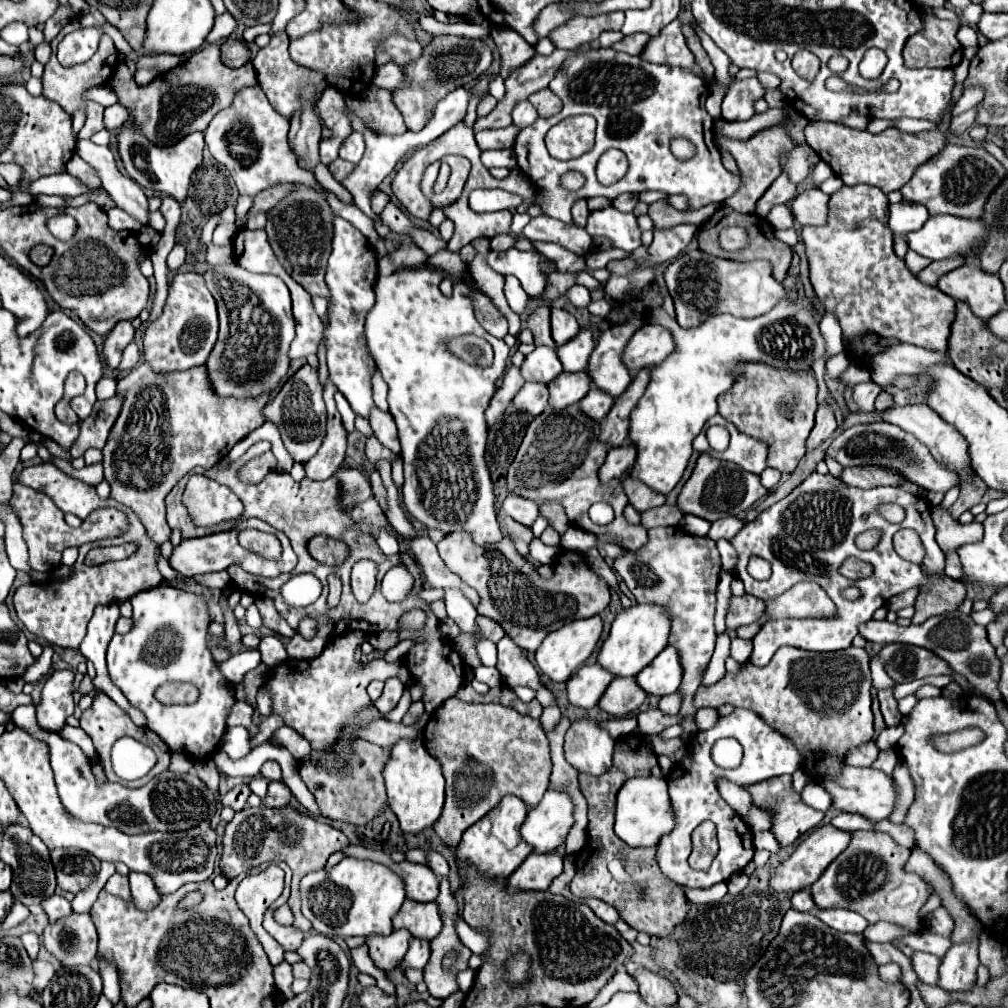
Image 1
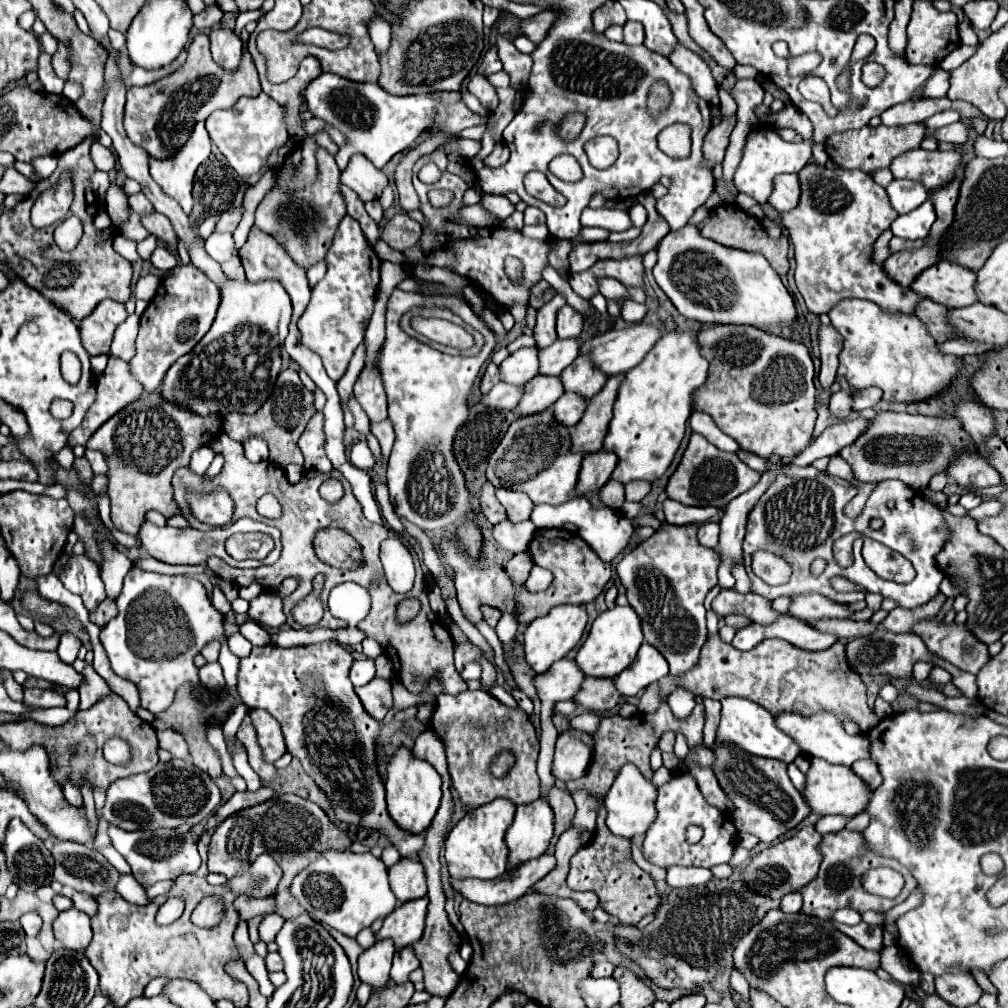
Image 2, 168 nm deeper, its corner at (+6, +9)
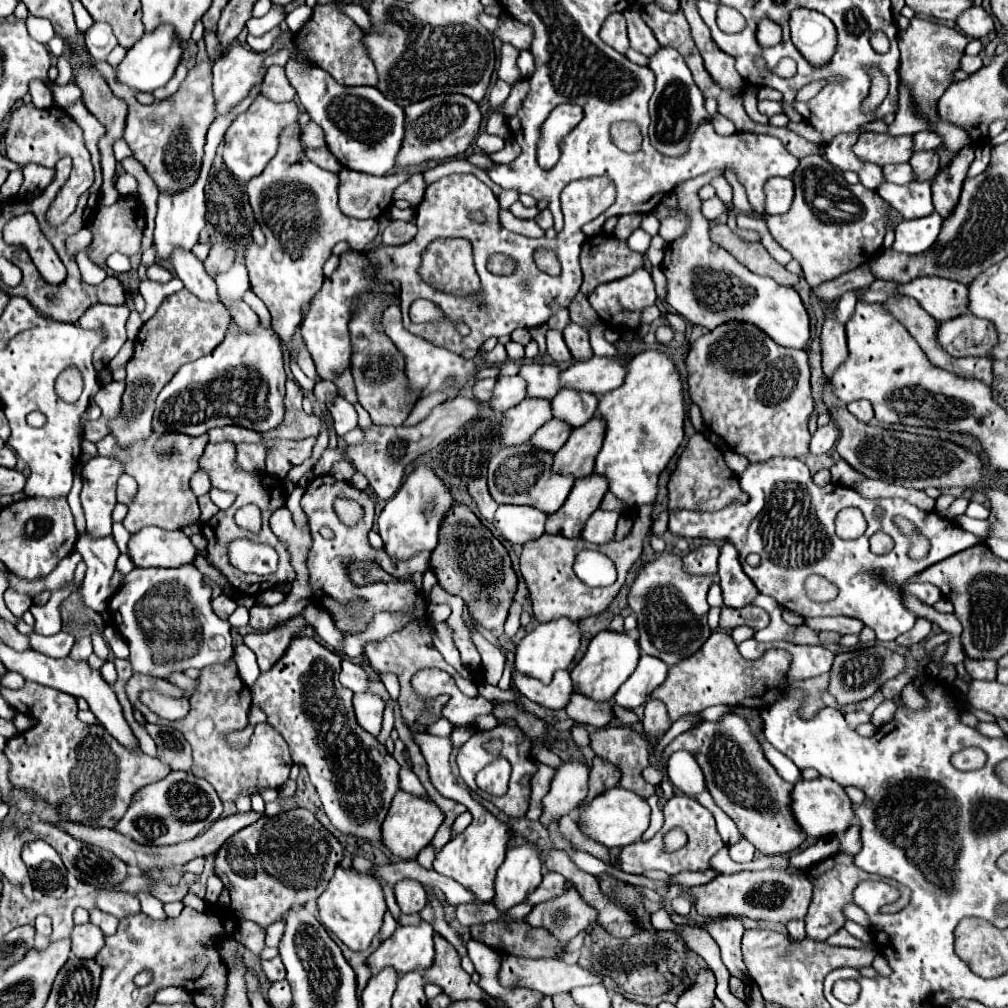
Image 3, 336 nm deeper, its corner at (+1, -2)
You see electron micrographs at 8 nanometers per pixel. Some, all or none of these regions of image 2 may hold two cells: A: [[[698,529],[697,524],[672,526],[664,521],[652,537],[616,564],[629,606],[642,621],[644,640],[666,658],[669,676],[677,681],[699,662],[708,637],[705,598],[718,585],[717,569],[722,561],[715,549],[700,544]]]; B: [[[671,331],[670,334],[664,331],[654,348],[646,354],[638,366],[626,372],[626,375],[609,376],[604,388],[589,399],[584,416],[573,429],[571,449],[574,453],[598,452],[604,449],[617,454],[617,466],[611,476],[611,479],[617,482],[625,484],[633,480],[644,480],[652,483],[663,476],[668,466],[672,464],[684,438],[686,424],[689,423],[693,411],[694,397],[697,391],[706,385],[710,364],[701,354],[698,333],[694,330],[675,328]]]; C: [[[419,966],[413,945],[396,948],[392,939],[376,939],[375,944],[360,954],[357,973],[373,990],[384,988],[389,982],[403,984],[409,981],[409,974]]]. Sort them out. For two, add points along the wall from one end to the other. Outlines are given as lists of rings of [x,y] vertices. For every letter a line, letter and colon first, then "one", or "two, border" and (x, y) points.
A: one
B: two, border (625, 375), (617, 389), (617, 396), (612, 407), (612, 417), (603, 440), (603, 448)
C: two, border (397, 948), (393, 953), (389, 971), (391, 981)

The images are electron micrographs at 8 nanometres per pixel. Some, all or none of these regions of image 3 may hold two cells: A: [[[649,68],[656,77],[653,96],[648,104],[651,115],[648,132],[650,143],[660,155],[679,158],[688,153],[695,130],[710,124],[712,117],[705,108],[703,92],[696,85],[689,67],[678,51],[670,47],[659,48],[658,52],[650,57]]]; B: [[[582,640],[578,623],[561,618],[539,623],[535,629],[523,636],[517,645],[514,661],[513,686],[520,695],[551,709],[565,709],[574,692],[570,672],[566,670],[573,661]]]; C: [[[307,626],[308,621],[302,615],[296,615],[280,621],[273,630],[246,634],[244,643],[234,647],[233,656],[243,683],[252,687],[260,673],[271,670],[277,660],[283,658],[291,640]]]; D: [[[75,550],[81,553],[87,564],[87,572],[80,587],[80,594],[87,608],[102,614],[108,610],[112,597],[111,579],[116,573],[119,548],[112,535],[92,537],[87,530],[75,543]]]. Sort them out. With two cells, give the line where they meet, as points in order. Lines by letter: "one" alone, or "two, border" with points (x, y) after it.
A: one
B: two, border (515, 670), (519, 673), (538, 678), (546, 683), (550, 681), (559, 669), (565, 670)
C: two, border (243, 644), (255, 655), (260, 672)
D: one

